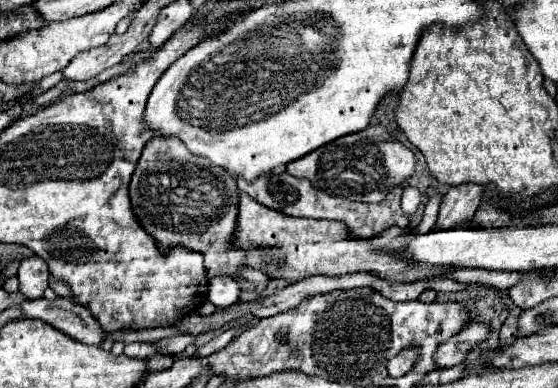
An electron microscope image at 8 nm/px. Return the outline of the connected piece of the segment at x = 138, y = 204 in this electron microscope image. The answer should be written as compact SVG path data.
M152 137L130 181L130 201L134 215L142 227L156 239L162 251L174 245L202 251L208 277L230 275L244 265L244 255L236 247L228 247L234 233L234 219L238 209L238 187L232 175L226 175L220 167L210 167L206 159L194 159L178 139Z

